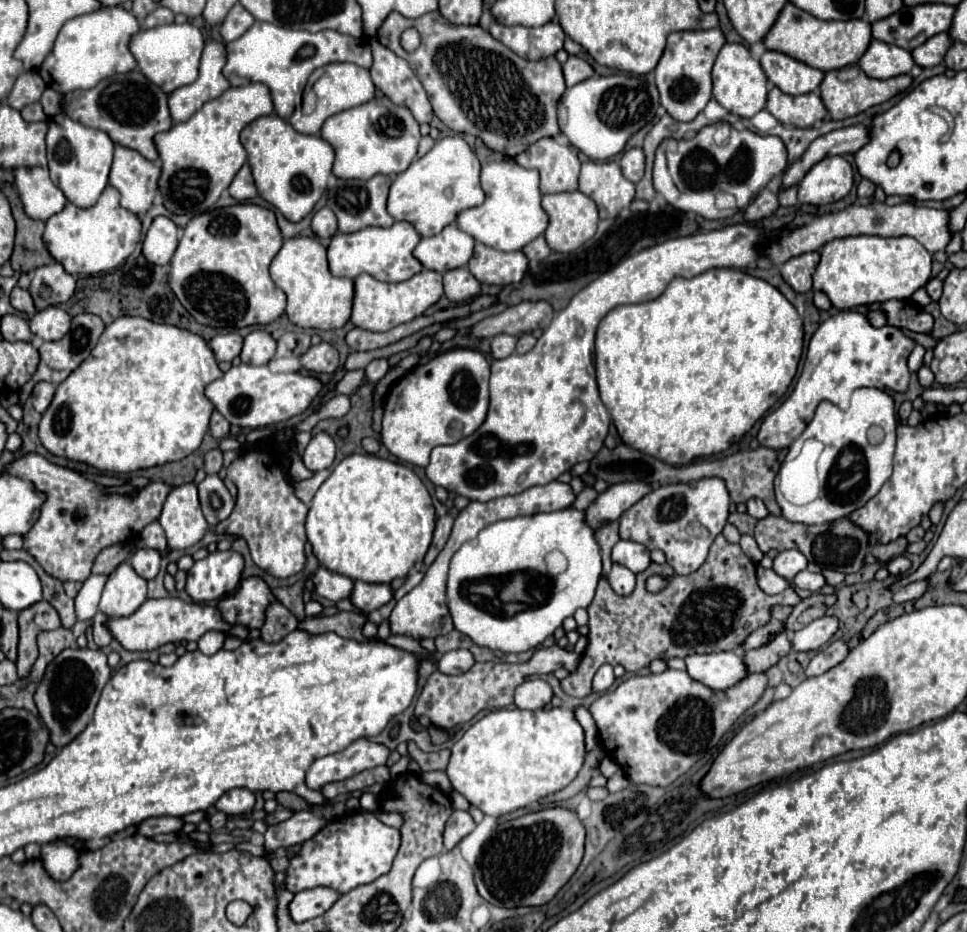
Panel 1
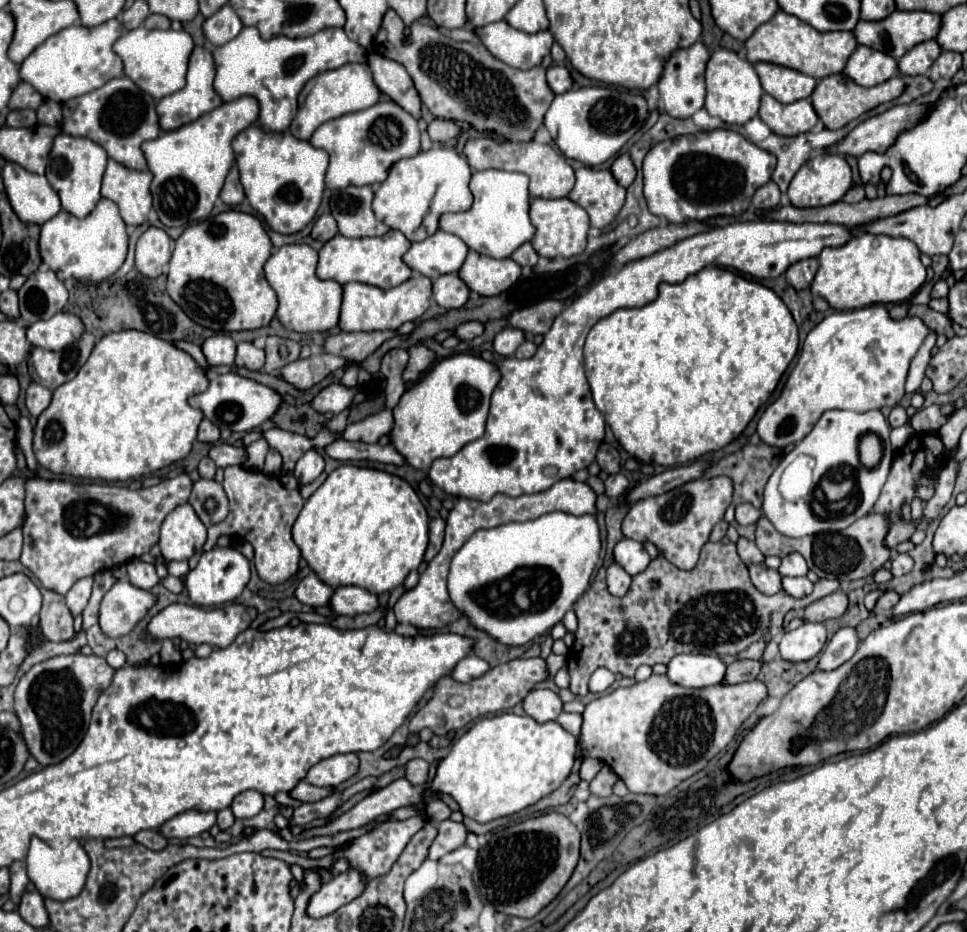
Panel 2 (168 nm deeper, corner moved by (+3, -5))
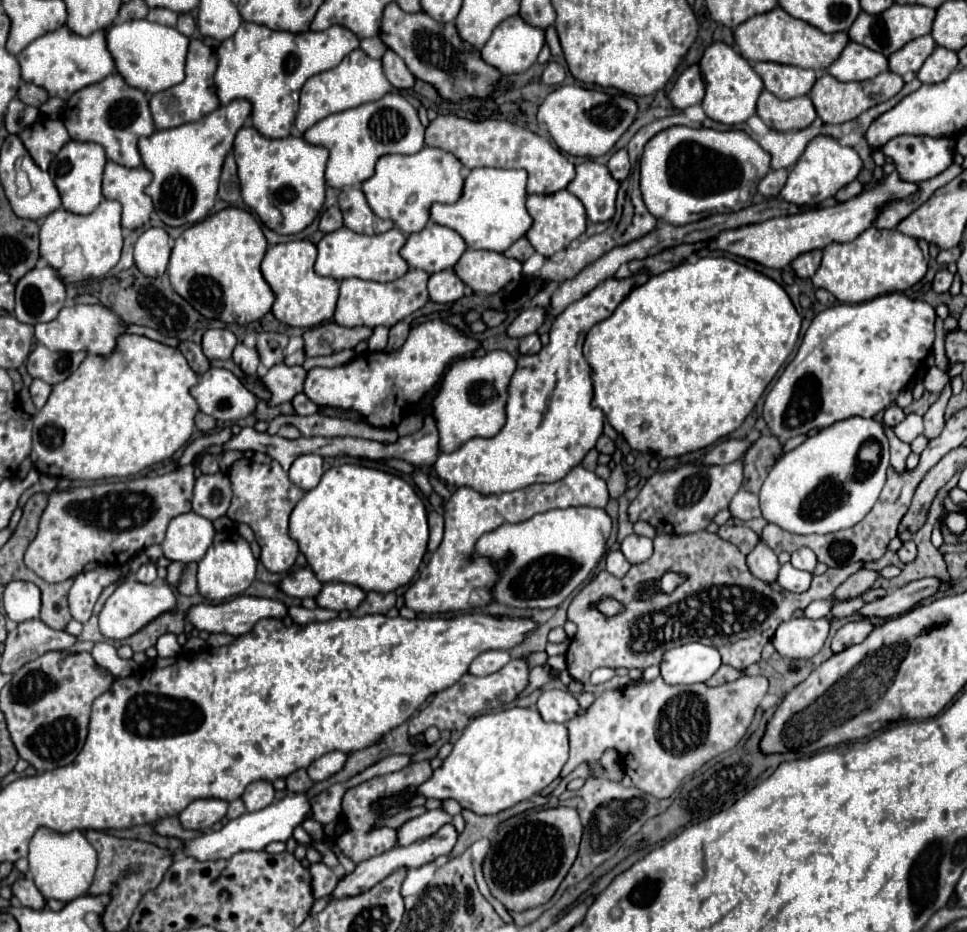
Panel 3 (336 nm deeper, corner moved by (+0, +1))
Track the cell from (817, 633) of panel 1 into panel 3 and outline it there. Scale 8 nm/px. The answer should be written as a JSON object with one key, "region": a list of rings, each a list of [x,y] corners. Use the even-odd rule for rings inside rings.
{"region":[[[791,618],[779,624],[771,642],[775,650],[785,658],[809,660],[821,650],[827,634],[829,622],[825,618]]]}

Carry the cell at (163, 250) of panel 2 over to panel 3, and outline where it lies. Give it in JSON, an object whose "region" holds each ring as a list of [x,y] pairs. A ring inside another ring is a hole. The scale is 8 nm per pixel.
{"region":[[[163,228],[145,230],[135,242],[135,266],[145,276],[161,276],[171,255],[170,237]]]}

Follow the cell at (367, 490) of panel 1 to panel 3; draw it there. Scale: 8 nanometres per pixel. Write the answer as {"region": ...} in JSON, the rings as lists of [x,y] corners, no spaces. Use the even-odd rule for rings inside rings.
{"region":[[[343,464],[329,468],[323,474],[319,486],[309,490],[297,502],[289,518],[289,536],[297,540],[299,550],[305,554],[307,564],[311,566],[319,582],[345,582],[359,586],[363,592],[375,590],[385,594],[409,584],[415,576],[427,550],[429,528],[425,506],[411,484],[407,484],[399,476],[375,468]]]}

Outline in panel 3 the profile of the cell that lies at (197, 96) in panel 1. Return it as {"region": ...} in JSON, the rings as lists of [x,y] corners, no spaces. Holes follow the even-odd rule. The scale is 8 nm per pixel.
{"region":[[[191,40],[187,64],[185,64],[185,80],[169,90],[157,92],[149,100],[149,108],[153,114],[153,122],[157,130],[167,130],[173,126],[181,126],[185,122],[195,122],[197,118],[203,118],[205,114],[211,114],[217,106],[217,92],[213,84],[213,74],[217,70],[217,56],[211,48],[207,48],[201,40]]]}

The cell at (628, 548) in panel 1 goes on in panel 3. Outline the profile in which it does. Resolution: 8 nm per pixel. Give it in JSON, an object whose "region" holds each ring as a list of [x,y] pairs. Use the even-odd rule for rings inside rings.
{"region":[[[631,534],[621,542],[621,552],[625,554],[625,558],[631,564],[639,564],[653,554],[653,540],[645,538],[645,536]]]}

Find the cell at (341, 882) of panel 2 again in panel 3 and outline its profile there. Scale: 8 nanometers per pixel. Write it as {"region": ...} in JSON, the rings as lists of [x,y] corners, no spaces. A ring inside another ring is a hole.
{"region":[[[447,824],[447,826],[443,826],[437,834],[429,836],[429,838],[417,840],[417,842],[413,842],[413,844],[409,844],[409,846],[395,846],[395,848],[391,848],[391,850],[379,854],[379,856],[373,856],[373,858],[369,858],[369,860],[365,860],[365,862],[361,862],[361,864],[357,864],[355,872],[349,874],[349,876],[345,876],[345,878],[337,884],[337,888],[333,890],[333,898],[363,894],[363,892],[367,892],[367,890],[373,888],[377,882],[381,882],[383,878],[387,878],[391,872],[395,872],[395,870],[399,870],[399,868],[411,870],[411,868],[419,868],[419,866],[423,866],[423,864],[427,864],[427,862],[433,862],[433,860],[437,860],[439,856],[447,856],[447,854],[453,850],[455,842],[457,842],[457,832],[455,832],[453,824]]]}

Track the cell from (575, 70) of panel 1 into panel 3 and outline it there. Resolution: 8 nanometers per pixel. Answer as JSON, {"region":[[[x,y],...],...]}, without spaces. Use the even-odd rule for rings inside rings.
{"region":[[[549,62],[541,74],[541,82],[547,86],[559,86],[563,82],[563,78],[565,78],[565,70],[557,62]]]}

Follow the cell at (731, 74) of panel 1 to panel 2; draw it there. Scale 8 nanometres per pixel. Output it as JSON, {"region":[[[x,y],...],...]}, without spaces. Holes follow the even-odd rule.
{"region":[[[718,48],[708,60],[706,90],[708,90],[706,110],[712,116],[720,116],[726,124],[746,124],[750,118],[754,118],[758,114],[760,98],[764,94],[754,66],[748,60],[738,58],[734,50],[726,50],[726,48]]]}

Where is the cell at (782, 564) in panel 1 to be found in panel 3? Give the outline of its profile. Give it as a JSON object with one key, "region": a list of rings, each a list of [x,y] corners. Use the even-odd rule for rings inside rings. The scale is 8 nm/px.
{"region":[[[801,548],[797,552],[791,554],[791,564],[799,570],[807,570],[807,572],[813,572],[815,566],[817,566],[817,556],[813,554],[813,550],[809,548]]]}

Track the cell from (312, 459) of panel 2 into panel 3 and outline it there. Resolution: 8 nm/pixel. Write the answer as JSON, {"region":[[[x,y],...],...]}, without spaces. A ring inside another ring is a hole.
{"region":[[[303,454],[289,468],[289,480],[301,490],[315,488],[323,474],[323,458],[319,454]]]}

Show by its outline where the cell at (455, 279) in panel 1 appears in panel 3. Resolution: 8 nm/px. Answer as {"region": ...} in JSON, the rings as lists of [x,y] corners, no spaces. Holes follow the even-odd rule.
{"region":[[[449,268],[437,274],[431,274],[429,278],[429,298],[433,302],[439,304],[449,304],[449,302],[457,302],[459,298],[463,298],[463,290],[465,284],[459,280],[459,276]]]}

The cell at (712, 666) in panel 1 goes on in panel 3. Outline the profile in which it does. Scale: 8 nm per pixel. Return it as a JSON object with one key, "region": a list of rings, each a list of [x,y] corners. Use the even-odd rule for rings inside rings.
{"region":[[[691,642],[667,650],[661,658],[661,676],[667,684],[707,682],[721,666],[717,648]]]}

